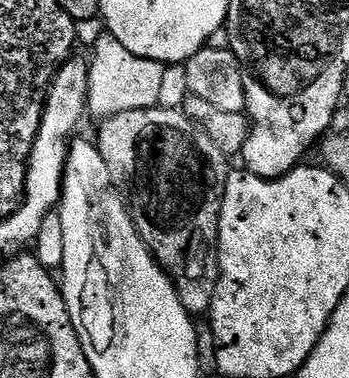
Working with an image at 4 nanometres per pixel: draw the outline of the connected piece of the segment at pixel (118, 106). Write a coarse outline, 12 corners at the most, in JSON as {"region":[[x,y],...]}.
{"region":[[108,34],[92,45],[90,117],[158,107],[166,65]]}

